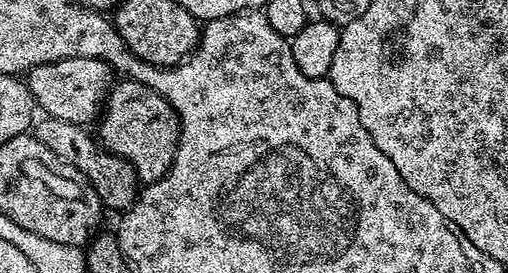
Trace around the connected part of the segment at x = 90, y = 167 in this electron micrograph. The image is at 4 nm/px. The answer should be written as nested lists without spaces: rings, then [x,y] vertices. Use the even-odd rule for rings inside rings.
[[[43,116],[38,125],[36,136],[43,141],[60,159],[72,163],[92,183],[92,187],[100,195],[103,206],[107,210],[118,209],[125,211],[137,200],[140,192],[138,174],[123,157],[115,157],[107,153],[93,136],[86,134],[87,130],[81,125],[73,125],[64,119]]]

